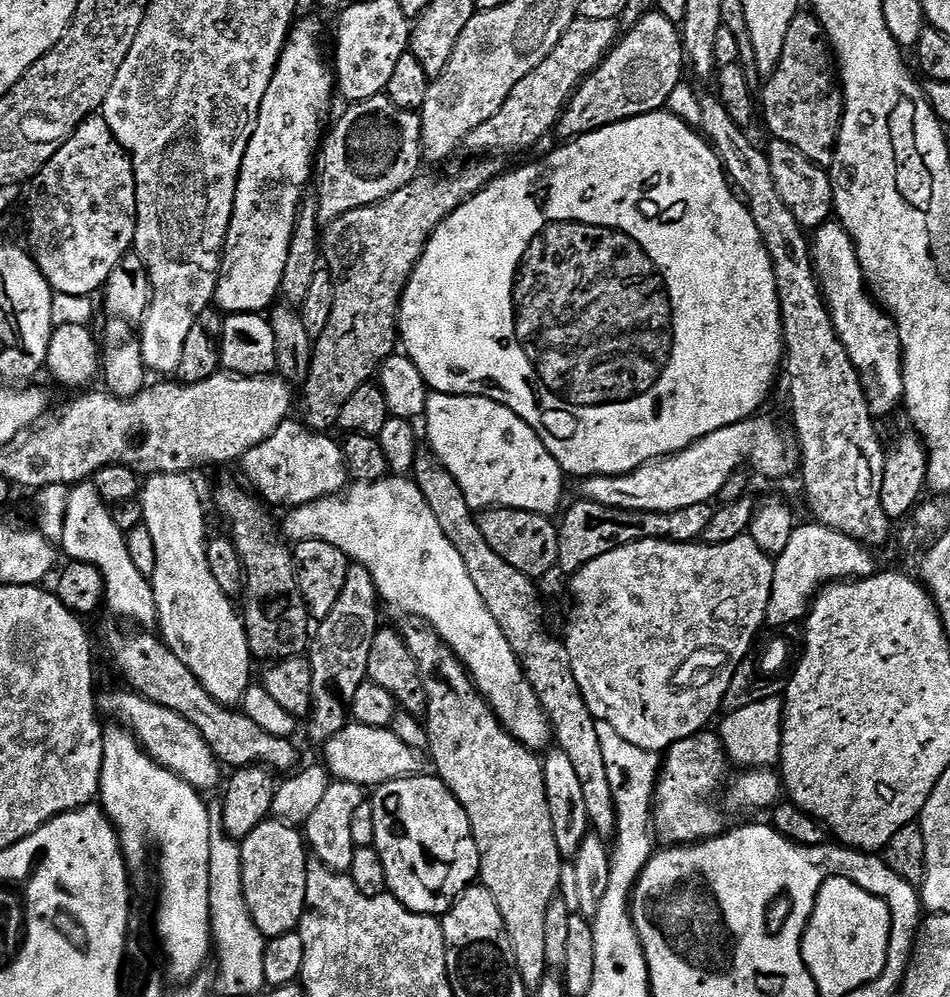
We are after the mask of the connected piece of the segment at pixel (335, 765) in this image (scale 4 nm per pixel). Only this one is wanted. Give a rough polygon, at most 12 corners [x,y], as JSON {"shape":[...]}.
{"shape":[[349,722],[322,745],[336,780],[379,786],[421,771],[391,727]]}

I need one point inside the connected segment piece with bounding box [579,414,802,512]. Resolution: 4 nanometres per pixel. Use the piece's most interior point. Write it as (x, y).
(694, 476)

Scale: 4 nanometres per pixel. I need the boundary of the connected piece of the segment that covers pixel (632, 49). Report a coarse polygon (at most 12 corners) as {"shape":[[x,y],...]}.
{"shape":[[645,12],[572,94],[567,142],[661,111],[684,68],[677,21]]}

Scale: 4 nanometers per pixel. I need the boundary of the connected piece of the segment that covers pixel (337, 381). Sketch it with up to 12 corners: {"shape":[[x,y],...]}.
{"shape":[[505,171],[424,174],[322,232],[334,310],[304,380],[313,433],[398,348],[436,228]]}

